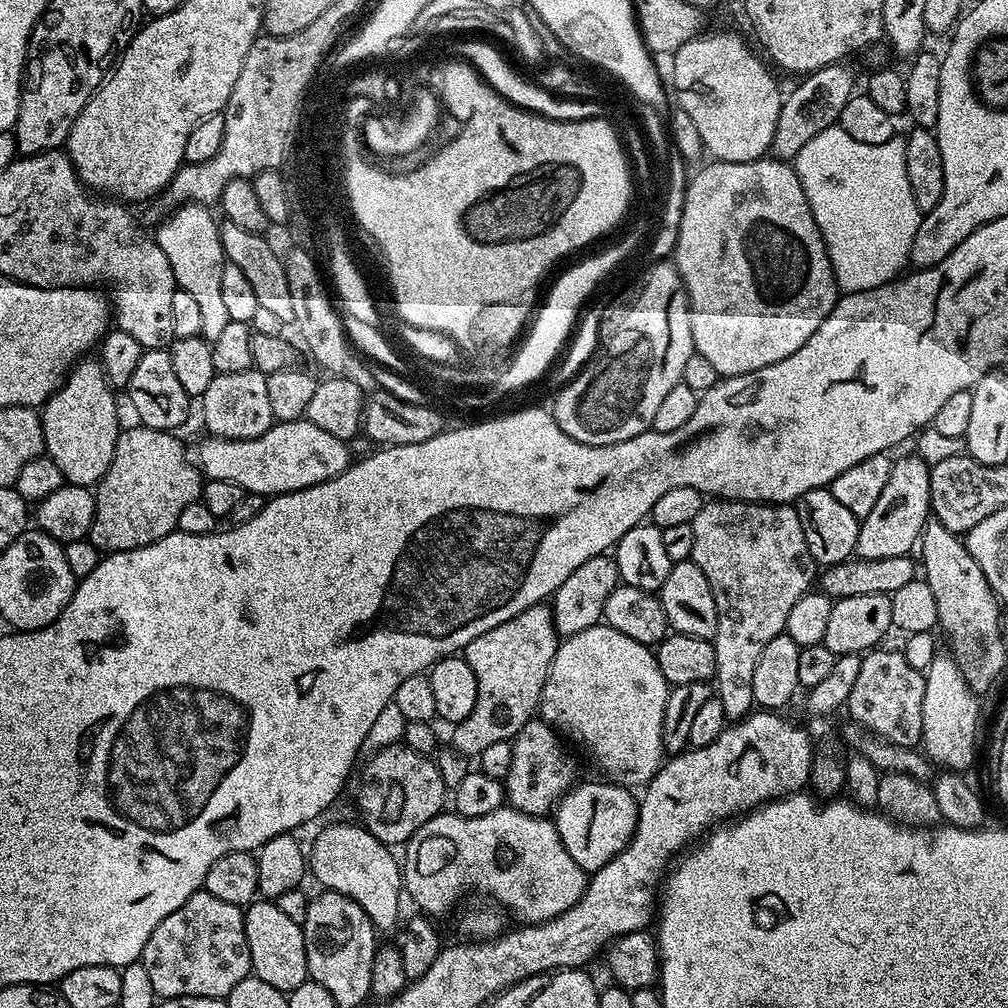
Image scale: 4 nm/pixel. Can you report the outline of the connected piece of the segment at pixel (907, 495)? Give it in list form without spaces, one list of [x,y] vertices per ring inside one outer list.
[[[896,456],[892,462],[890,478],[882,489],[874,510],[859,521],[855,555],[861,560],[877,560],[878,558],[894,558],[909,555],[917,547],[925,524],[929,523],[932,511],[930,498],[931,467],[920,456]]]

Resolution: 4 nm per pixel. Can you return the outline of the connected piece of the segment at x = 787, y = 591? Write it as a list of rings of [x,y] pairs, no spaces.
[[[716,498],[705,501],[691,526],[694,530],[694,550],[690,558],[706,575],[714,594],[714,606],[718,606],[718,630],[712,640],[716,651],[714,694],[722,702],[728,721],[735,722],[751,716],[757,707],[754,670],[758,666],[758,657],[770,638],[778,638],[784,632],[786,618],[790,618],[794,602],[809,591],[811,580],[813,583],[816,563],[808,550],[804,530],[793,505]]]

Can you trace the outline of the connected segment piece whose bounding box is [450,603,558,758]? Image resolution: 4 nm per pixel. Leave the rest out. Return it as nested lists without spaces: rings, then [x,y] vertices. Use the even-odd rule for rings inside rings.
[[[547,603],[535,604],[522,614],[502,622],[502,626],[494,626],[494,630],[486,630],[486,634],[478,634],[474,642],[470,642],[462,650],[464,660],[474,670],[474,678],[478,682],[478,702],[474,702],[474,710],[470,710],[470,718],[455,725],[451,729],[451,747],[469,758],[478,758],[482,750],[494,746],[494,742],[511,741],[522,730],[528,720],[540,707],[540,696],[546,686],[546,678],[550,674],[550,666],[554,662],[554,654],[558,647],[558,633],[554,626],[552,609]]]

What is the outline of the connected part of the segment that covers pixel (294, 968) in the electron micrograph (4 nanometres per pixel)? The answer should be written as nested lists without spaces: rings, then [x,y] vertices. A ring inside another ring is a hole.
[[[260,898],[247,905],[244,908],[244,925],[246,942],[250,946],[252,972],[258,978],[262,978],[262,982],[270,982],[270,986],[287,994],[310,979],[303,927],[294,922],[289,915],[282,914],[275,902],[268,898]]]

